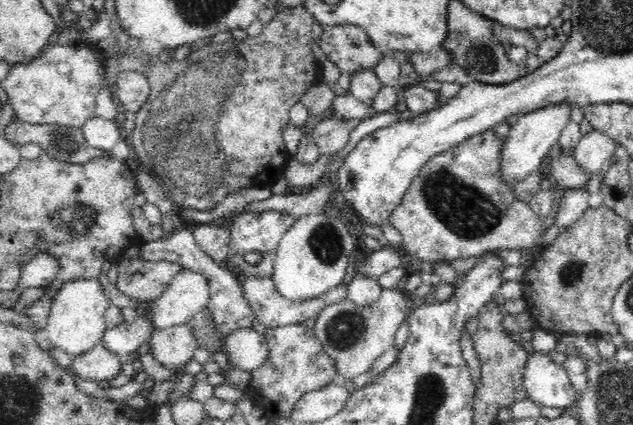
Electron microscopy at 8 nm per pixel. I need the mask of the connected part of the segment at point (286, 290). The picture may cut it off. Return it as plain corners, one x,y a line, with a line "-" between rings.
328,205
320,213
301,215
282,237
276,251
271,276
275,288
285,299
307,301
339,287
356,244
356,234
341,220
336,206

